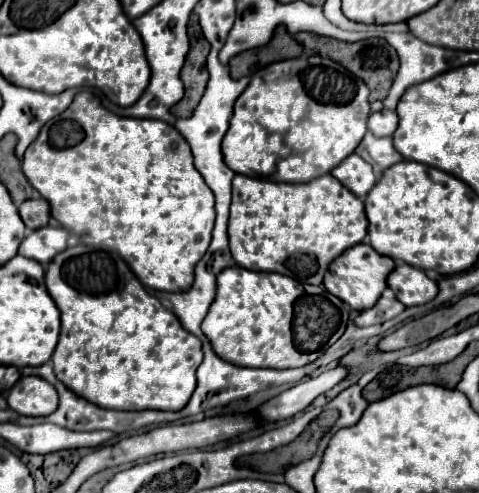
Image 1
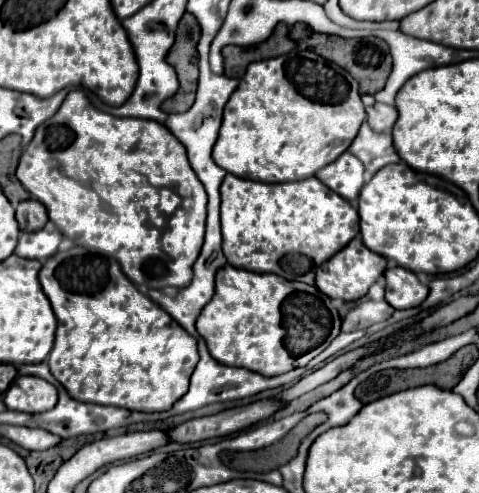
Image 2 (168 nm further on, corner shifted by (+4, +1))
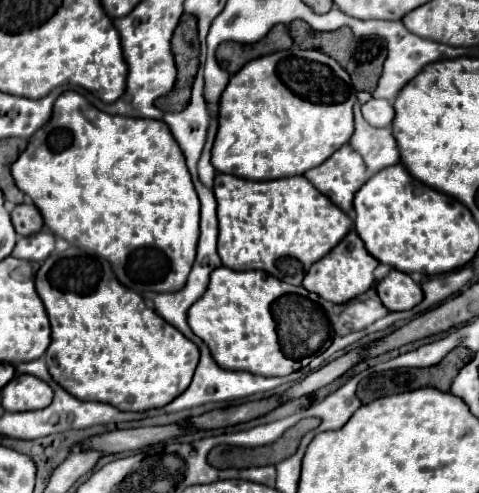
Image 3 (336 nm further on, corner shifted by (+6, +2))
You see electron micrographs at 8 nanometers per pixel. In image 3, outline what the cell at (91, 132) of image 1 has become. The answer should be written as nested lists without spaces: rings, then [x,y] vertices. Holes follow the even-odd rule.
[[[64,91],[54,105],[54,113],[52,113],[50,121],[46,125],[42,125],[42,129],[38,129],[38,133],[34,133],[28,147],[20,153],[16,163],[12,163],[12,177],[18,185],[18,189],[38,207],[38,211],[42,213],[44,225],[54,233],[56,241],[54,241],[52,253],[64,253],[68,247],[80,247],[88,255],[106,257],[110,261],[118,281],[122,281],[122,285],[126,285],[128,289],[134,289],[136,293],[178,291],[186,283],[186,277],[188,277],[192,263],[194,263],[194,257],[196,257],[196,245],[198,245],[198,237],[200,237],[200,229],[198,229],[200,201],[198,201],[196,189],[192,185],[190,173],[186,169],[186,161],[182,157],[182,151],[178,149],[178,143],[174,141],[174,137],[172,137],[170,129],[164,125],[164,121],[108,115],[108,113],[102,113],[96,107],[92,107],[80,93]]]

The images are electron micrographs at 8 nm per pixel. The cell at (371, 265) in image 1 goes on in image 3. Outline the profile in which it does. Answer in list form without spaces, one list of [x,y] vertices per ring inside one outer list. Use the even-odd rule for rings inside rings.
[[[350,231],[326,257],[316,261],[310,271],[304,277],[304,287],[308,291],[318,293],[322,299],[330,303],[346,303],[362,293],[366,293],[374,283],[374,269],[378,267],[378,261],[364,249],[362,239],[356,231]]]

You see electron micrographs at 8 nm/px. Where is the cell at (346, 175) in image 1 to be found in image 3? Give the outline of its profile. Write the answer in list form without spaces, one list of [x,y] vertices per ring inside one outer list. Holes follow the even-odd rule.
[[[350,145],[338,149],[322,165],[304,173],[308,181],[344,213],[352,211],[352,201],[356,191],[366,183],[366,165]]]

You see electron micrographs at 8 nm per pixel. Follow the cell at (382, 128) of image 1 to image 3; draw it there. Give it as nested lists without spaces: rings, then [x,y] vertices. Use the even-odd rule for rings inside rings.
[[[370,99],[362,105],[362,115],[374,127],[388,127],[394,119],[394,109],[386,99]]]

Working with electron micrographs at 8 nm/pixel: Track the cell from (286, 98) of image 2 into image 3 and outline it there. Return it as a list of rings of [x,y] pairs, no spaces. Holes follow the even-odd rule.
[[[294,45],[286,51],[252,59],[230,79],[220,97],[212,165],[216,171],[254,181],[280,179],[314,169],[350,141],[354,133],[354,103],[356,91],[352,89],[350,75],[340,67],[336,59],[320,53],[318,49],[304,51]]]

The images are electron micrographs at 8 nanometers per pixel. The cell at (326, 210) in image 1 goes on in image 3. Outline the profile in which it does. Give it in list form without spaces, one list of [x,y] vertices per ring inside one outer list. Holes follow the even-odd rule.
[[[216,173],[214,197],[218,201],[218,255],[222,263],[236,271],[260,269],[290,285],[302,285],[306,271],[352,229],[352,219],[304,175],[250,181]]]

